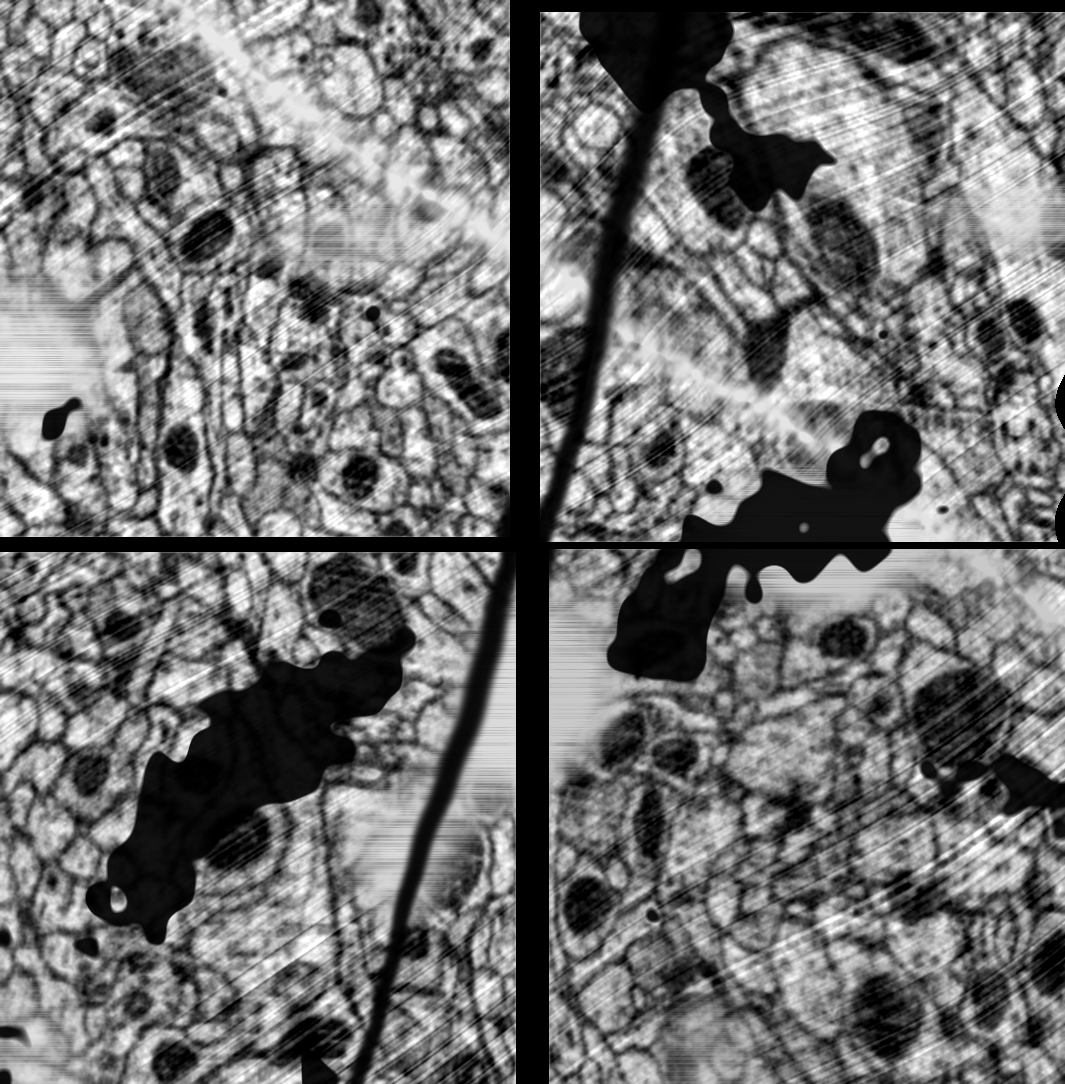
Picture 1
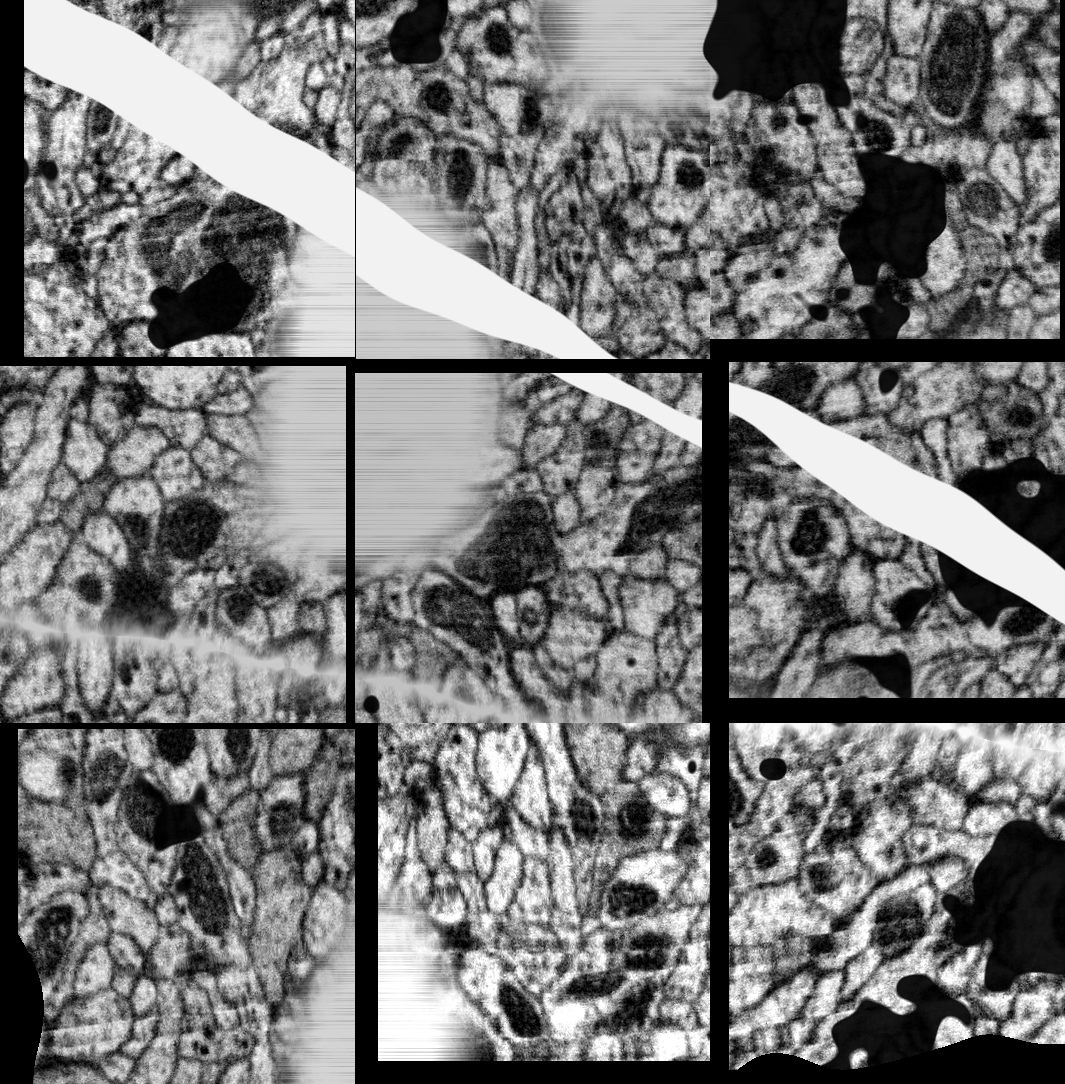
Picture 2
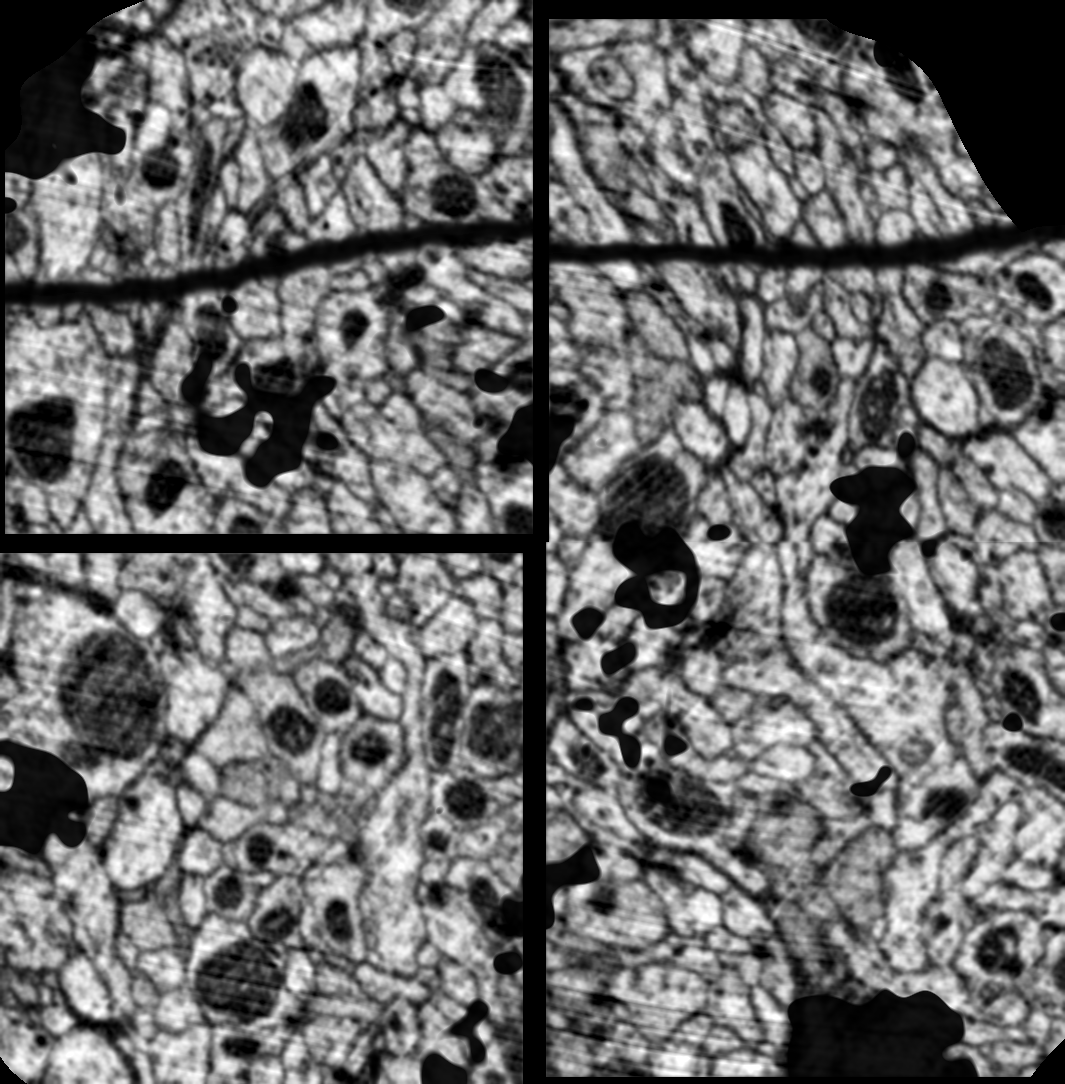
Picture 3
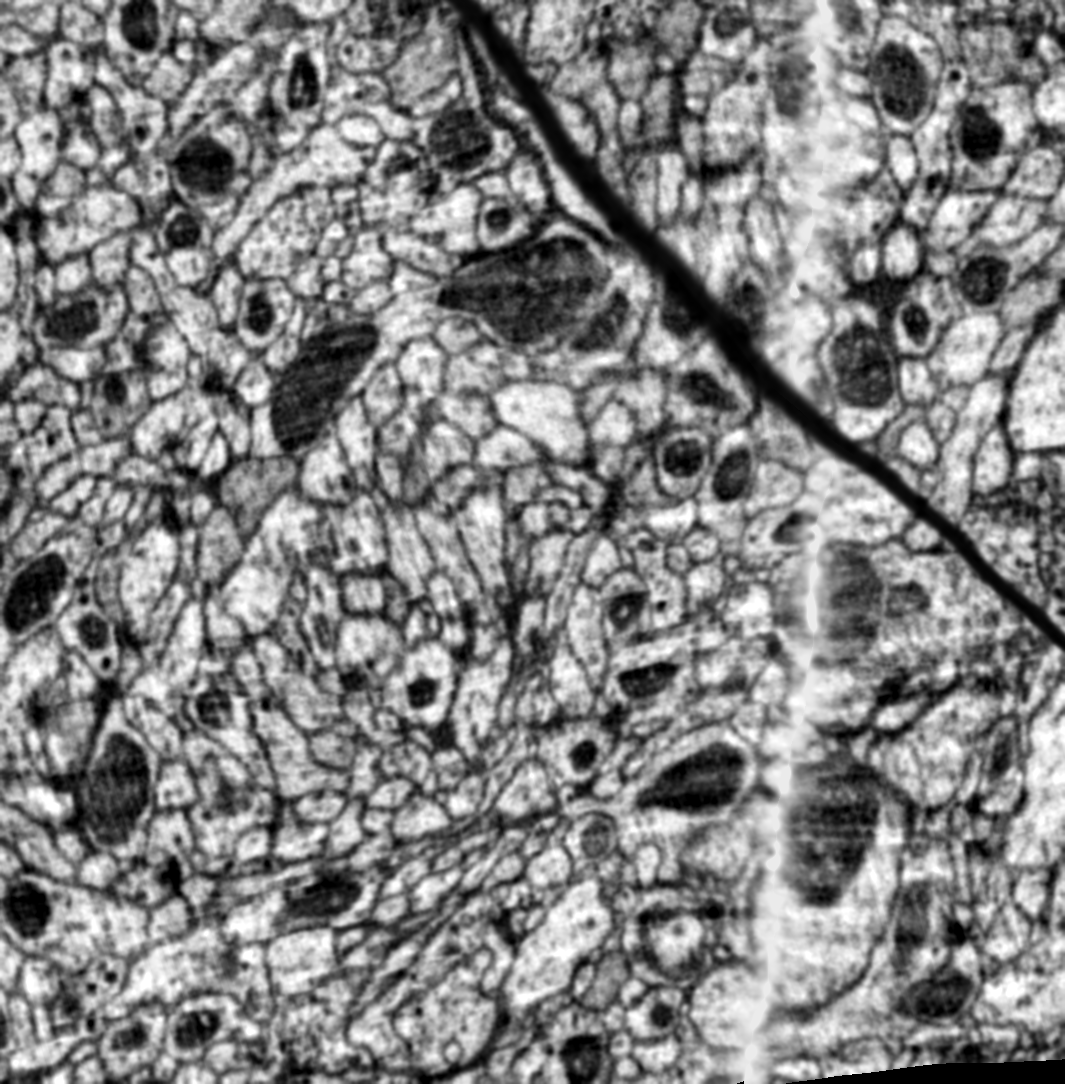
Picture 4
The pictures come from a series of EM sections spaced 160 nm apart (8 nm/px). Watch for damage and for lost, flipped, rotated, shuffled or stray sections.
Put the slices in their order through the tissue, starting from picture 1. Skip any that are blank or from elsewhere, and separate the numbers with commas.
1, 3, 4, 2

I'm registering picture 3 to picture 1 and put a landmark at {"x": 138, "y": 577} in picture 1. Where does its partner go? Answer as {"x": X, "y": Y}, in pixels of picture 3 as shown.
{"x": 790, "y": 341}

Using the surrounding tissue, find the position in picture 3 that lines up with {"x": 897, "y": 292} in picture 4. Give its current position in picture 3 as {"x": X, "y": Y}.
{"x": 256, "y": 1055}

